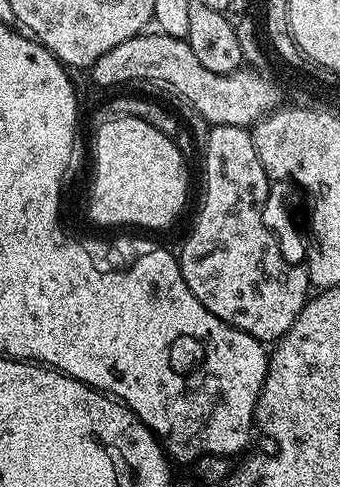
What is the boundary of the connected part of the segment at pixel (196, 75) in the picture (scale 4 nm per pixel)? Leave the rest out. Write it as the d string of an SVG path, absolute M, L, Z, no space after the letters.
M160 31L142 32L140 35L119 43L119 47L111 47L107 55L103 55L91 66L93 81L97 85L125 85L134 77L137 83L147 79L163 79L163 83L171 83L183 99L191 99L195 103L195 111L203 115L203 119L214 125L256 126L257 122L268 117L282 104L280 92L256 71L238 71L236 73L216 73L207 71L199 59L195 59L195 51L191 51L188 40L169 37Z

